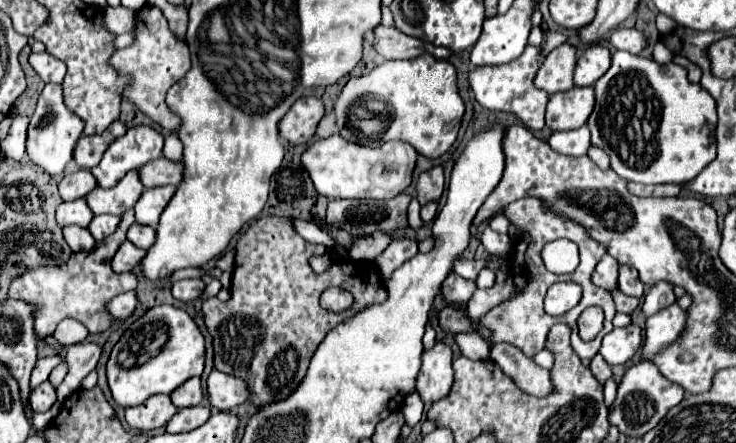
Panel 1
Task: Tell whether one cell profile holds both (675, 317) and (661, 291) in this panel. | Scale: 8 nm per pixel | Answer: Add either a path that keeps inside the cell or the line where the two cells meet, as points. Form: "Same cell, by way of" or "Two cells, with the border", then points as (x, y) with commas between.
Two cells, with the border (647, 318), (652, 317), (653, 315), (655, 315), (655, 313), (660, 313), (663, 309), (666, 309), (669, 305), (672, 305), (675, 302)

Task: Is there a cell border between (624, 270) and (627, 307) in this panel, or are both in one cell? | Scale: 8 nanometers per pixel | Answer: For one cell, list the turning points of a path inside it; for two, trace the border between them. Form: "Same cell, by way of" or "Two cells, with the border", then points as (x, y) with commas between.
Two cells, with the border (618, 288), (619, 291), (622, 291), (625, 295), (639, 298)

